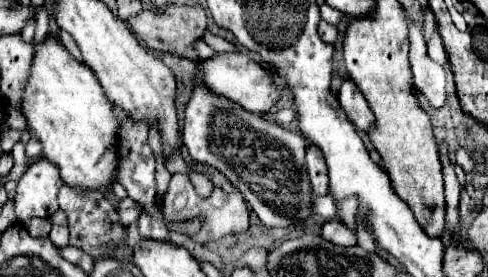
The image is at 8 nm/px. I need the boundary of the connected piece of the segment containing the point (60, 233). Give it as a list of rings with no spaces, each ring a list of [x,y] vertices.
[[[53,226],[51,234],[49,234],[49,240],[55,246],[67,246],[69,244],[69,230],[67,230],[67,226]]]

